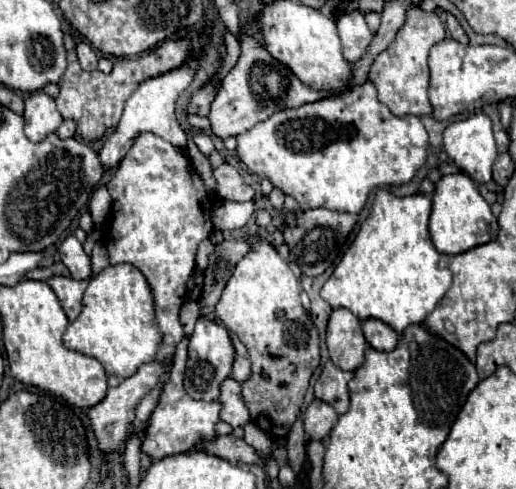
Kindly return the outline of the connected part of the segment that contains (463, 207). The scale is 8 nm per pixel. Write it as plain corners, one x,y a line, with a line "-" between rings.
462,171
454,175
444,175
436,183
428,229
434,247
446,255
462,253
470,247
476,247
478,243
488,243
490,239
494,239
494,235
498,235
498,223
490,211
490,205
480,195
478,185

